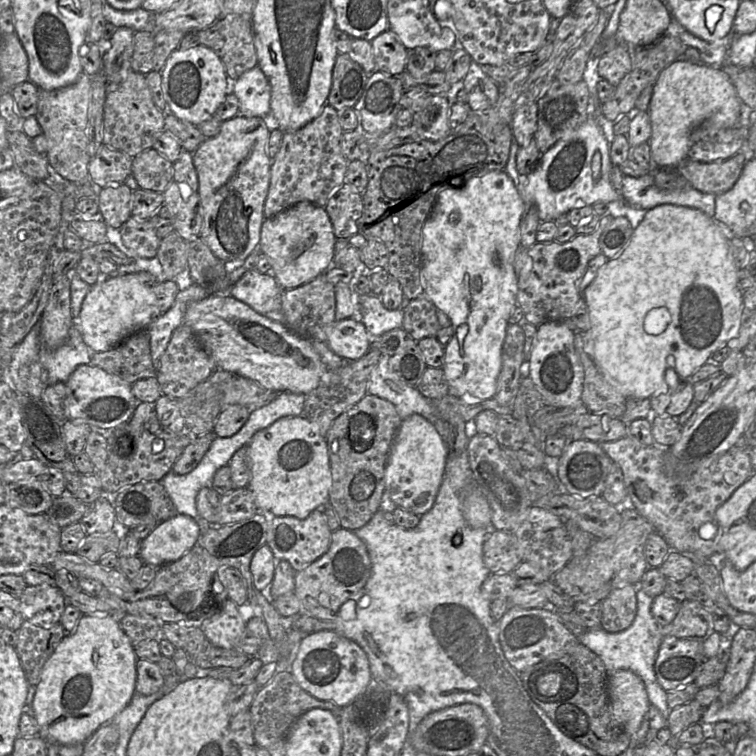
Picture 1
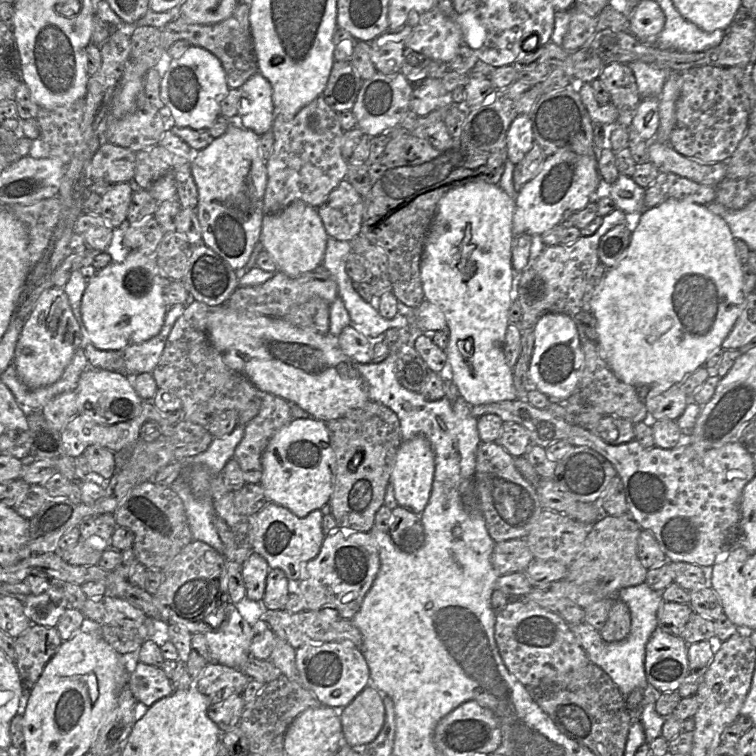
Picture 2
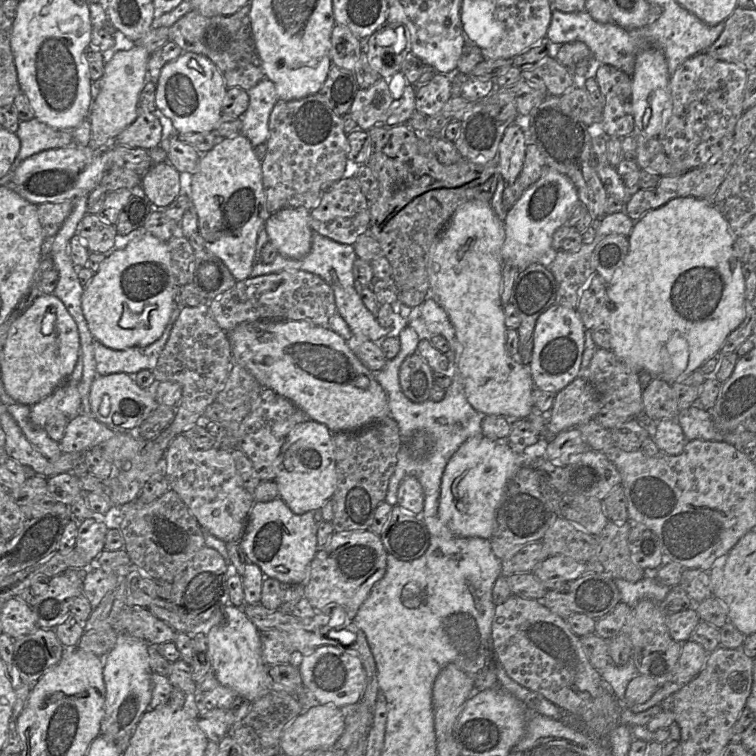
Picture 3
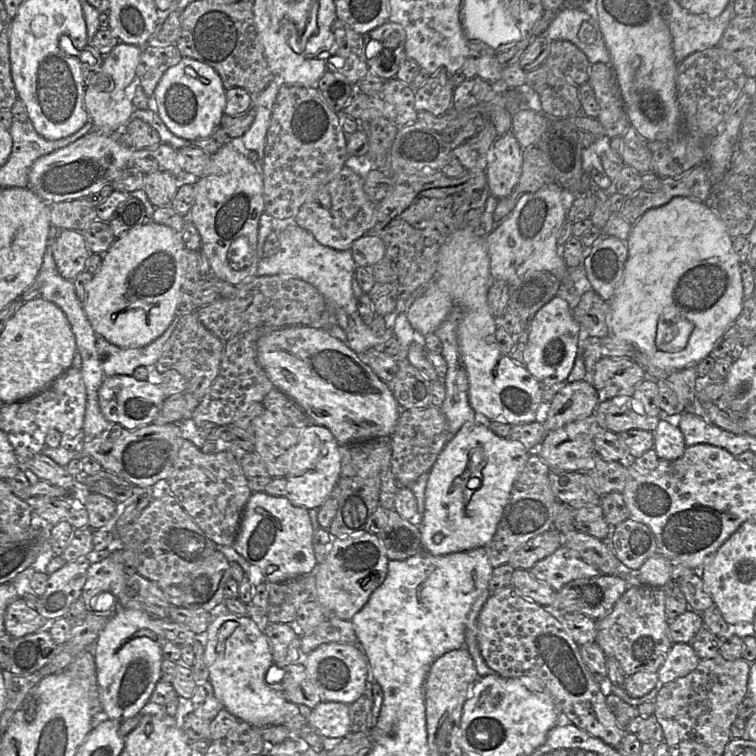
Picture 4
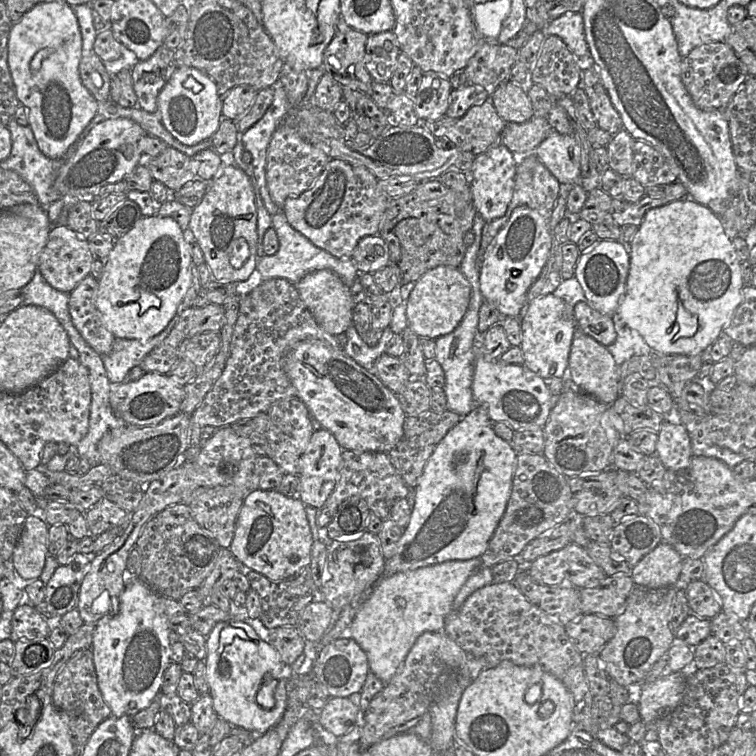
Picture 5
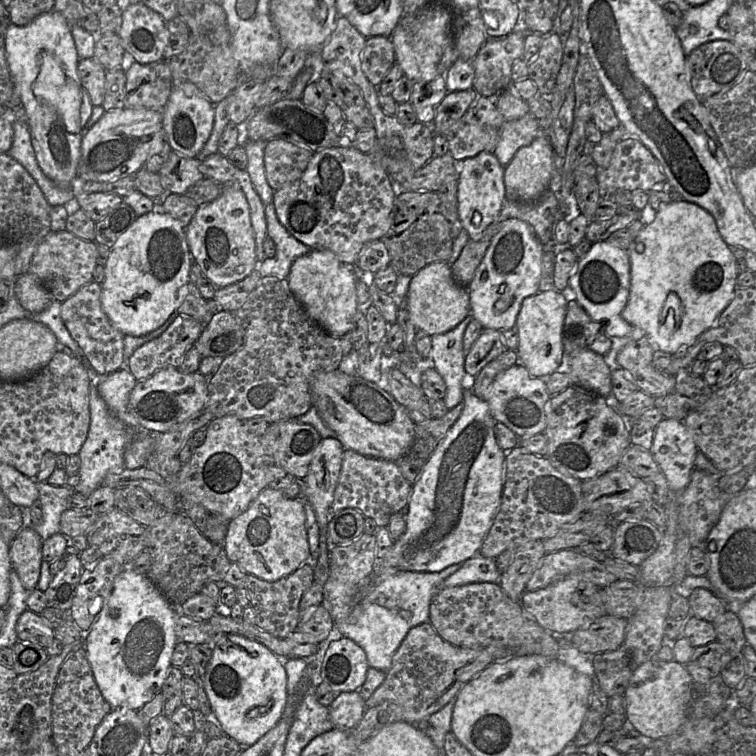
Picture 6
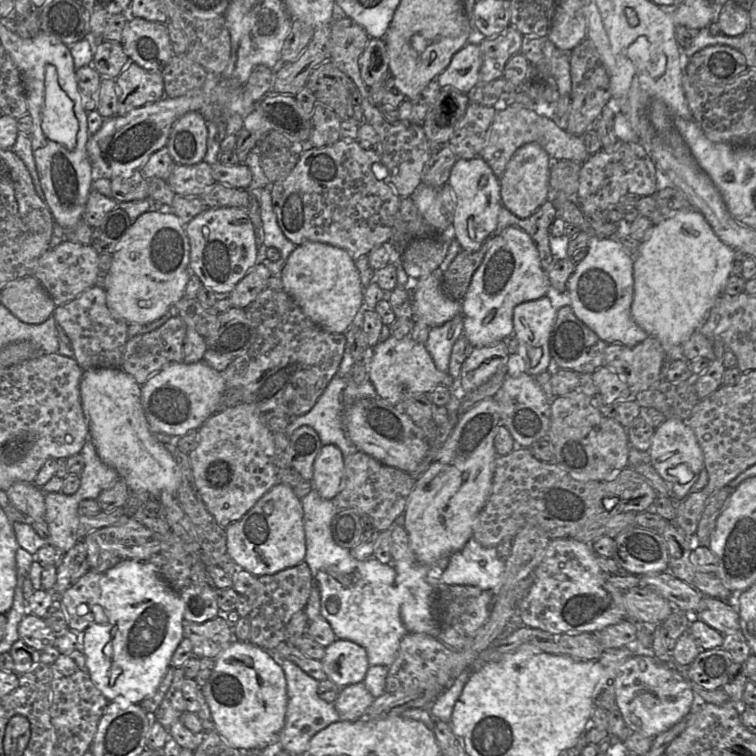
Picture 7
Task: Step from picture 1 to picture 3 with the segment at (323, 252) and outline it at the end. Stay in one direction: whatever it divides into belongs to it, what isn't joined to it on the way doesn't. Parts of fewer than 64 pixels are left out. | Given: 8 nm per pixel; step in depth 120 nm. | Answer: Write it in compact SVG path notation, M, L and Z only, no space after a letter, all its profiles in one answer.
M304 207L284 208L270 214L264 228L269 241L285 257L300 259L311 250L310 210Z

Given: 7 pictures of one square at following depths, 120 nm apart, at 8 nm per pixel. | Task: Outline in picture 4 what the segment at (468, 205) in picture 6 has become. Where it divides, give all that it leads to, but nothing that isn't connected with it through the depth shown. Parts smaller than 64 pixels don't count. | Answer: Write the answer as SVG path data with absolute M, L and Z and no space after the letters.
M511 131L497 137L487 152L485 174L490 195L502 199L512 193L522 170L523 149Z

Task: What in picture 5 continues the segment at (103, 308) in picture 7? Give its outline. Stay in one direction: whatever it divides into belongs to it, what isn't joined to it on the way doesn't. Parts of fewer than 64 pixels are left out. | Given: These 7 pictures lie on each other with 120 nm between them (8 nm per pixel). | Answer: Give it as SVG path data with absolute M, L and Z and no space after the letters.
M86 276L69 293L72 322L85 341L101 356L111 352L115 337L103 325L96 308L98 280Z

